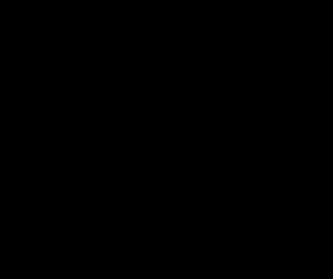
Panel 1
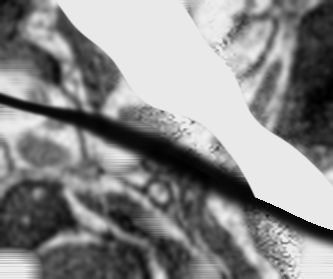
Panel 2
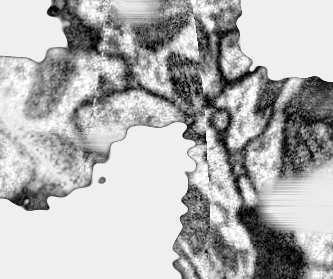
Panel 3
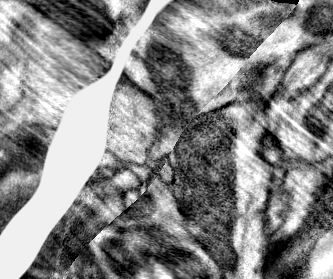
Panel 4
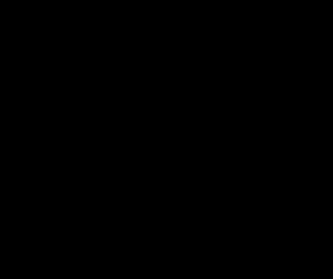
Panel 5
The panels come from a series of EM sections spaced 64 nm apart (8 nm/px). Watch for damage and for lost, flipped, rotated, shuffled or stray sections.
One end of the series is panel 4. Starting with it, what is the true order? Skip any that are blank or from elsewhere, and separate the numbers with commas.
4, 2, 3

